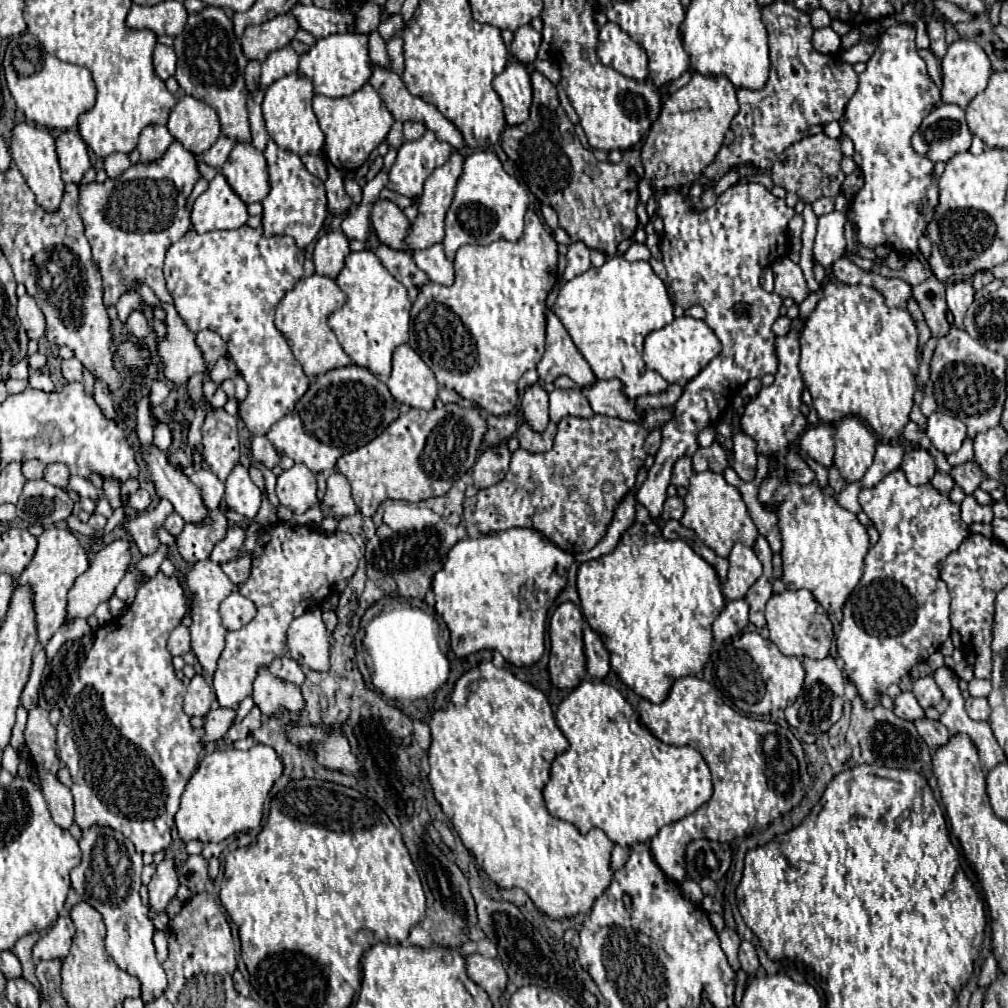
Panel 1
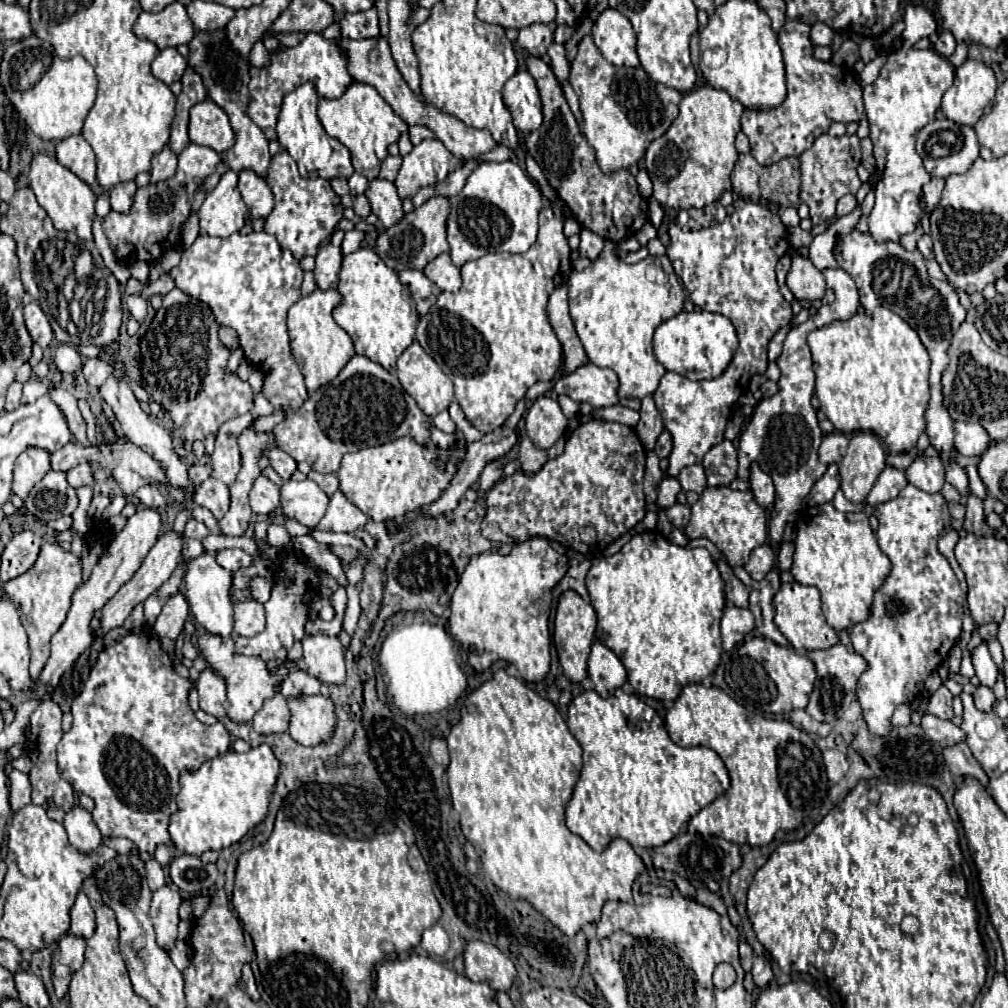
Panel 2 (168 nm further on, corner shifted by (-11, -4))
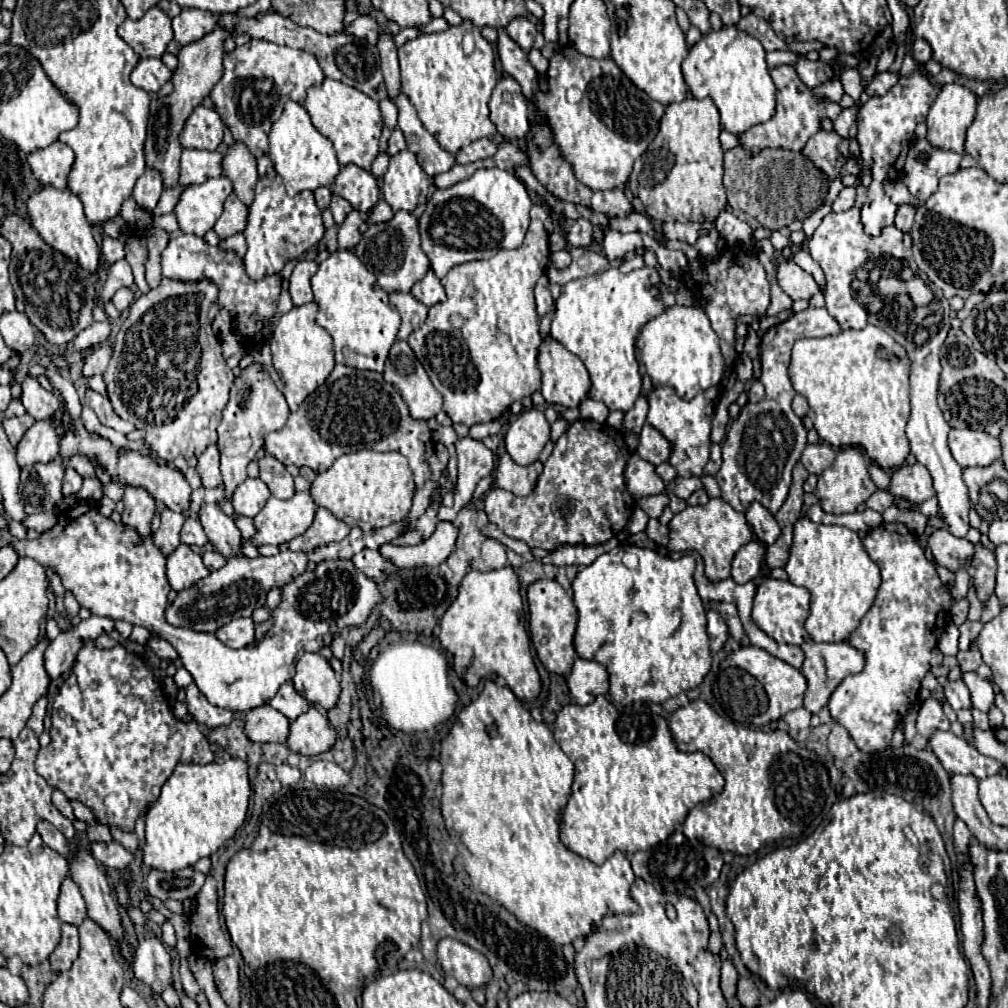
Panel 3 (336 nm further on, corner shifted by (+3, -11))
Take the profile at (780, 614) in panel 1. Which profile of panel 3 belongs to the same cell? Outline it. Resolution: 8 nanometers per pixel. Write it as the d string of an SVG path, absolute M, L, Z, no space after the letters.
M765 579L755 593L753 611L751 617L757 623L759 629L763 629L769 637L773 637L777 643L793 643L801 645L807 641L805 631L805 619L809 615L809 591L793 585L791 581L779 581L779 579Z

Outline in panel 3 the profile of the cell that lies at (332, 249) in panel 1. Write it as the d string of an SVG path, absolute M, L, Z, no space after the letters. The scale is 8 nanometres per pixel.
M299 261L295 265L291 279L289 279L289 295L291 295L291 301L295 307L313 301L313 291L311 291L309 279L313 277L315 271L317 271L315 261Z

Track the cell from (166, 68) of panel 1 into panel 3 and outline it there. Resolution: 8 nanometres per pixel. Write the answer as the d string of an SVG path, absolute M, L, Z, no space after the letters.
M141 59L131 73L131 83L147 93L157 93L171 79L171 71L161 59Z

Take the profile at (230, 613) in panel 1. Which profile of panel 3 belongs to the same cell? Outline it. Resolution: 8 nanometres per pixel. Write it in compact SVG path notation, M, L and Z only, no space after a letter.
M235 619L227 625L223 625L221 629L217 629L217 639L223 641L225 645L233 647L233 649L239 649L239 647L245 647L249 645L253 639L255 639L255 629L253 629L253 619Z

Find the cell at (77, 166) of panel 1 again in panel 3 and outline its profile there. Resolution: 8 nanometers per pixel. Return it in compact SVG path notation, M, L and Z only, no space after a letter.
M55 141L49 147L33 151L27 157L27 163L41 185L53 185L55 189L65 189L73 159L75 153L69 149L69 145Z

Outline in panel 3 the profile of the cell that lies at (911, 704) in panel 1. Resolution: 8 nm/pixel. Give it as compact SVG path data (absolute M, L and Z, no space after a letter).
M937 731L929 745L941 765L949 773L963 773L963 775L975 775L977 779L985 779L989 775L1001 773L1001 765L993 761L993 757L985 757L973 749L965 739L953 735L951 731Z

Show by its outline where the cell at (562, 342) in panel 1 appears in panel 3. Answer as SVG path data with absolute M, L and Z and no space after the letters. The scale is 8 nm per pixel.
M543 273L535 285L535 301L537 301L537 315L543 317L551 307L553 307L553 299L549 293L549 277L547 273Z

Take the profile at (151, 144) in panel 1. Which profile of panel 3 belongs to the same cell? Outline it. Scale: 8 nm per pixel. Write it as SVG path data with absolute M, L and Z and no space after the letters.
M145 169L143 177L137 181L135 189L133 189L133 199L137 201L139 207L143 207L145 211L153 211L159 197L163 193L163 179L161 173L157 169Z

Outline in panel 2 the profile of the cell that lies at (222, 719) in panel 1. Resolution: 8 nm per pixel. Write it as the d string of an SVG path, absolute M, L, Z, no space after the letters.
M205 634L199 638L199 648L205 656L205 660L217 670L225 682L227 682L227 700L225 700L225 712L227 718L235 724L245 724L251 722L255 712L263 706L263 702L273 696L279 690L279 682L297 668L297 664L281 664L277 672L269 672L265 668L265 662L261 658L247 658L247 656L237 656L233 652L233 640L231 638L221 638L213 634Z

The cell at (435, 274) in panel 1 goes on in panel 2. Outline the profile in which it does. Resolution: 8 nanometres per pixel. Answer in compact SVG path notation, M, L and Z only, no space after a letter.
M447 252L431 260L423 272L429 280L433 280L445 292L459 292L461 288L461 272L451 262L451 256Z

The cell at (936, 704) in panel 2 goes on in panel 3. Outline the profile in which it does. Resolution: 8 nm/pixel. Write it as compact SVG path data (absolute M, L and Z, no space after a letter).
M927 699L921 709L919 709L919 717L917 717L917 733L923 739L933 737L933 733L937 729L945 729L949 731L949 719L945 717L945 713L941 711L941 703L937 699Z

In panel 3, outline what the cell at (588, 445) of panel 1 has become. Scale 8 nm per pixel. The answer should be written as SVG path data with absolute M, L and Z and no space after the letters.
M577 419L569 429L557 439L551 457L547 459L543 473L537 479L535 491L529 497L515 497L509 491L499 487L491 489L485 497L485 511L489 521L497 523L499 529L511 539L523 541L529 547L543 547L547 551L557 549L559 545L599 545L609 541L613 535L625 529L629 517L635 509L635 499L629 495L623 479L623 469L629 459L625 447L625 437L617 429L609 429L607 423L597 423L591 419Z

